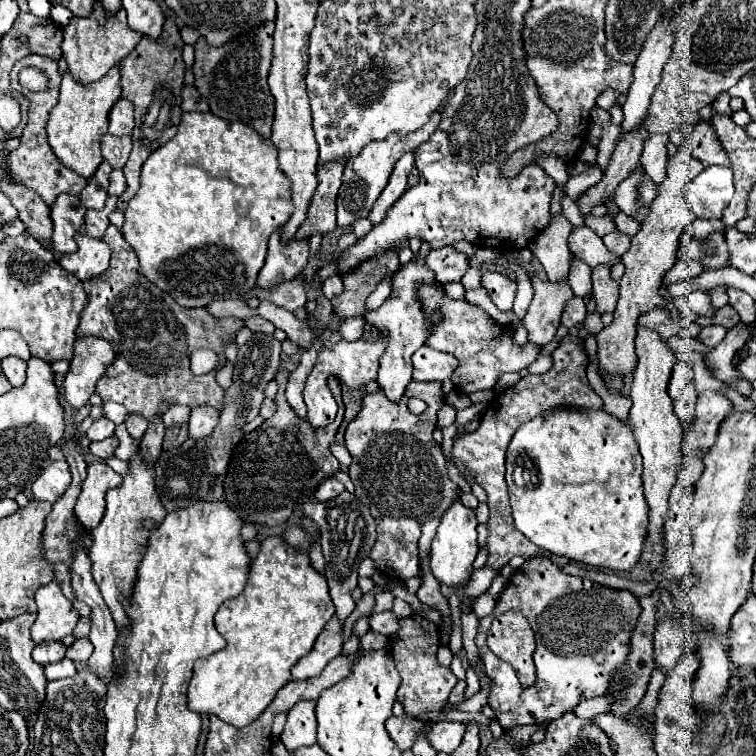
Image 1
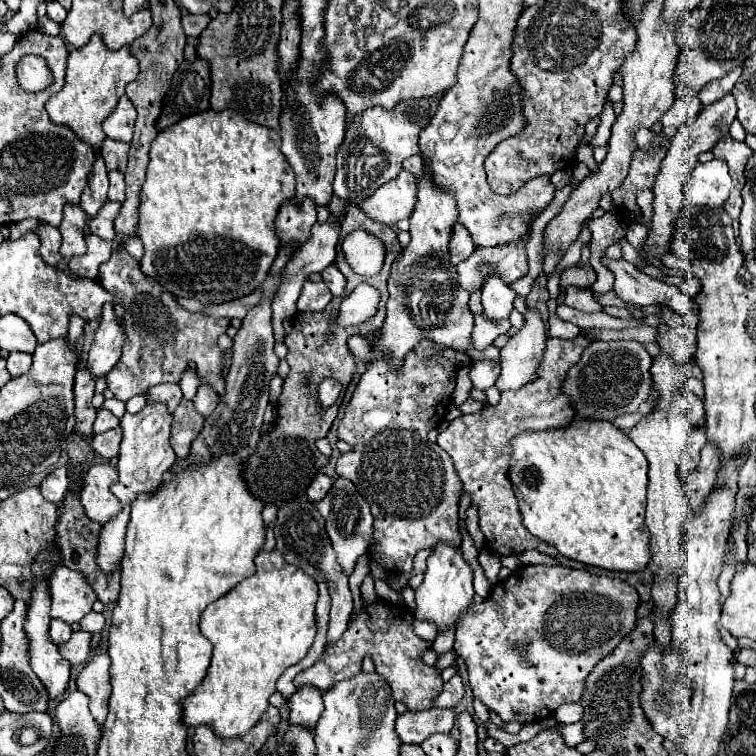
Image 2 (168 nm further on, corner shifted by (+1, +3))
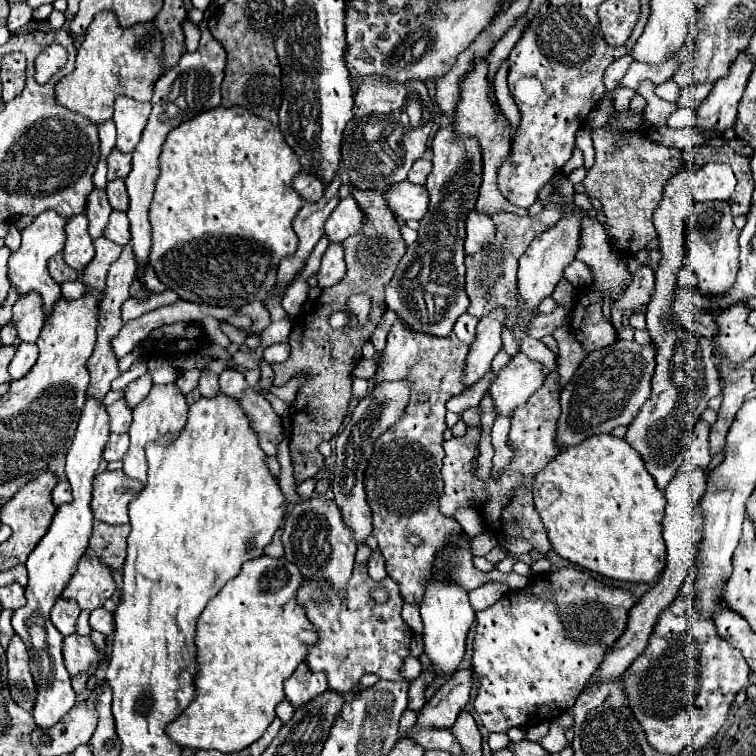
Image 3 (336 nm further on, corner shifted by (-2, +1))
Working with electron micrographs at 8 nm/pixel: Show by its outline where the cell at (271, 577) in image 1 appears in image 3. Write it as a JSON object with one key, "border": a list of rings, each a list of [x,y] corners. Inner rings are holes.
{"border":[[[262,555],[244,563],[238,577],[228,581],[222,591],[206,605],[198,617],[194,645],[196,645],[196,697],[184,709],[184,713],[168,723],[166,735],[178,745],[188,749],[216,749],[222,753],[242,751],[262,737],[266,727],[276,719],[276,705],[286,699],[282,683],[300,665],[308,647],[316,643],[316,633],[308,621],[304,609],[296,603],[296,591],[302,583],[300,571],[284,557],[274,559]]]}

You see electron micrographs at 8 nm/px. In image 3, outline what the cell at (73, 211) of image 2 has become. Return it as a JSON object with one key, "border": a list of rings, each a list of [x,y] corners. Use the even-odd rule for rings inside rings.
{"border":[[[74,215],[68,219],[66,225],[66,247],[64,247],[64,261],[76,269],[84,271],[86,263],[94,259],[96,251],[92,245],[92,237],[88,235],[88,219],[86,215]]]}

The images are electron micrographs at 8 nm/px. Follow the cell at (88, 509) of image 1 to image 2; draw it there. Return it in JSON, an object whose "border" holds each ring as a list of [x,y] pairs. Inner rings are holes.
{"border":[[[109,463],[91,465],[83,477],[81,505],[87,517],[101,525],[121,511],[121,503],[109,491],[111,483],[115,481],[117,481],[117,469]]]}

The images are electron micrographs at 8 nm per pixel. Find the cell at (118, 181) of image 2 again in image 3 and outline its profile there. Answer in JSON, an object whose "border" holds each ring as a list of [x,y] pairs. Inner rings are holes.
{"border":[[[116,179],[116,181],[110,181],[108,187],[106,187],[106,195],[108,195],[108,201],[112,205],[112,209],[116,211],[126,211],[128,209],[128,193],[126,193],[126,185],[122,179]]]}

